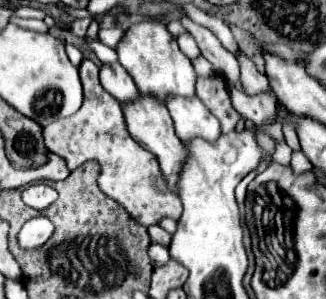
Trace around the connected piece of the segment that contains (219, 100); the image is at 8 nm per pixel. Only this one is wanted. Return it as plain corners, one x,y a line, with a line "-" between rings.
208,76
208,78
196,78
196,96
206,104
206,108
220,120
222,134
228,134
236,128
238,120
242,118
230,102
228,84
222,76

